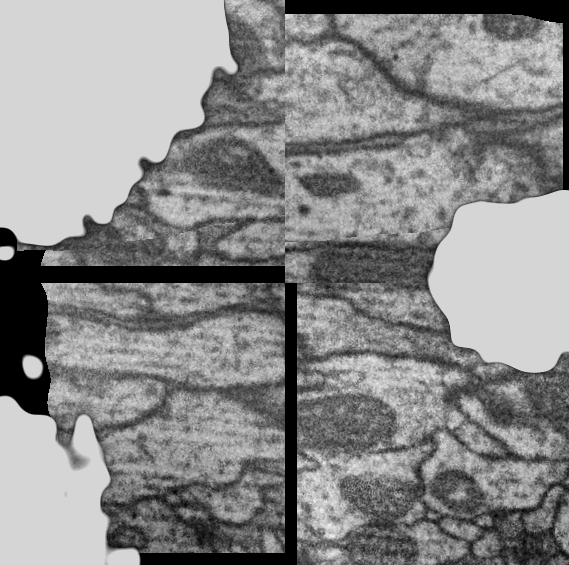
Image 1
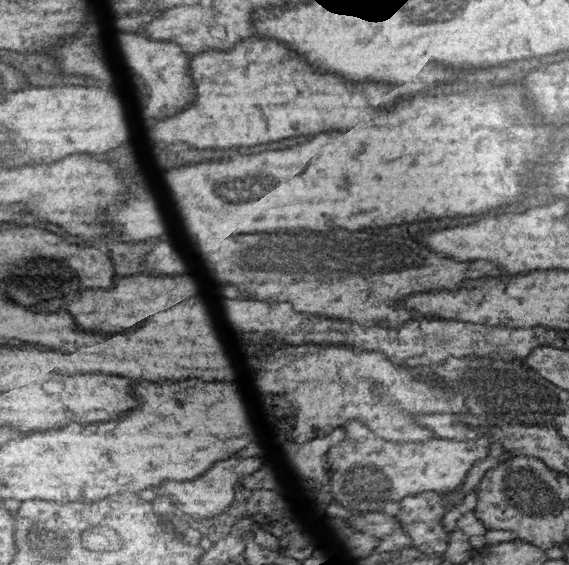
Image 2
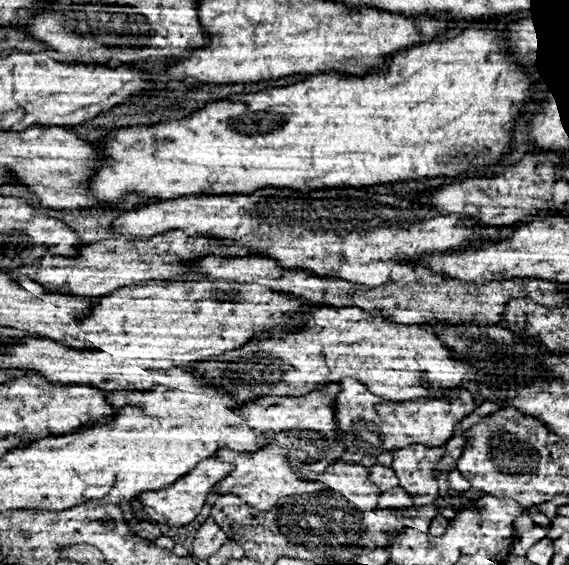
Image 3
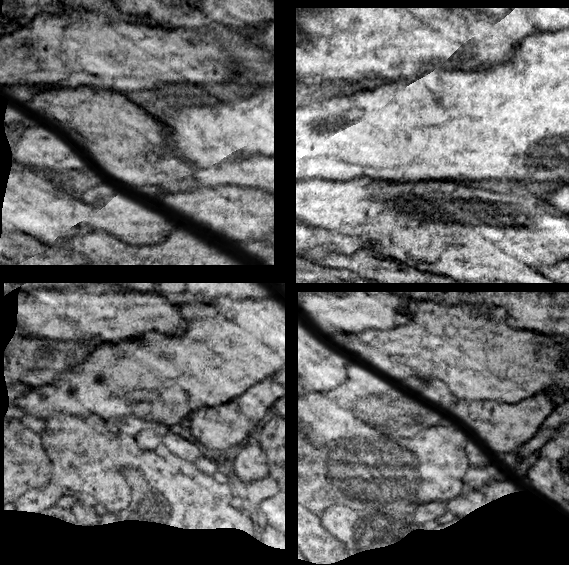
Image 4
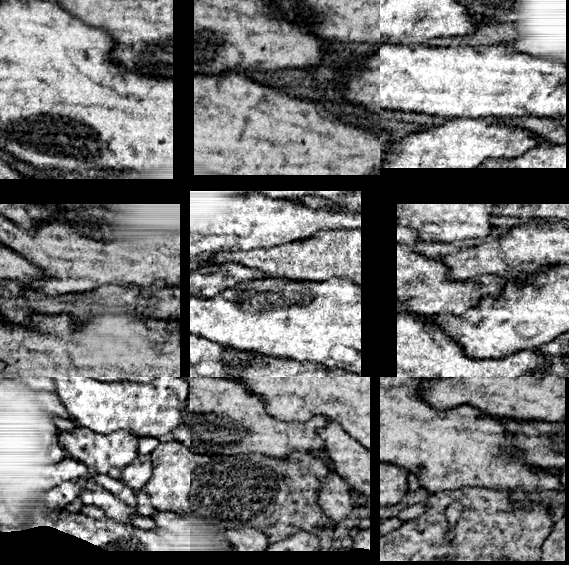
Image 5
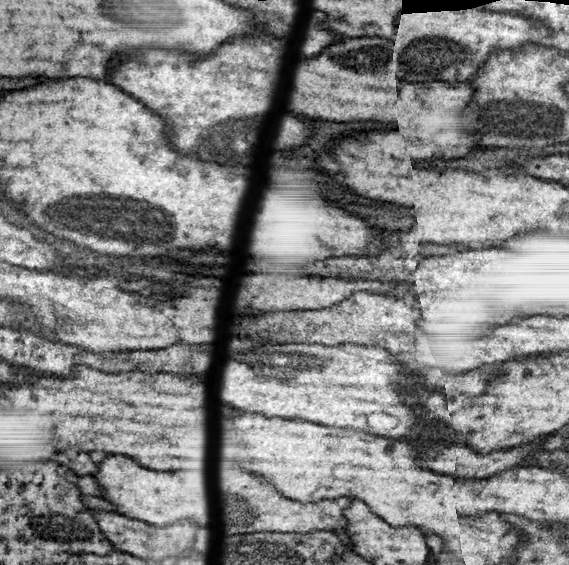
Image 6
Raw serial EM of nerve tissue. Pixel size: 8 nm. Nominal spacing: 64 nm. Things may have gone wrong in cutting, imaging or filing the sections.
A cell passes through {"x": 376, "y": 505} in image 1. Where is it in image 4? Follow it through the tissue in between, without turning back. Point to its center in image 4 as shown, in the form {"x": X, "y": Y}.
{"x": 384, "y": 394}

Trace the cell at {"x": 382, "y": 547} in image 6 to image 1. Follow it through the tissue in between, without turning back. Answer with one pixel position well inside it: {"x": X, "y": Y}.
{"x": 238, "y": 504}

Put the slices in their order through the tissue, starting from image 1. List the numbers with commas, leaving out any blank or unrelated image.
1, 2, 3, 4, 5, 6

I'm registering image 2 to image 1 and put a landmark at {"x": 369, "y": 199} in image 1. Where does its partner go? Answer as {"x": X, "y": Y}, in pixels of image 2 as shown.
{"x": 313, "y": 176}

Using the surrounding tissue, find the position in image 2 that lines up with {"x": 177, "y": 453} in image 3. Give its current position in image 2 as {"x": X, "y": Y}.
{"x": 210, "y": 446}

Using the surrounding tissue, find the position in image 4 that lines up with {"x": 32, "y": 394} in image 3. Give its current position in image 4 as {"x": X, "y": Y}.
{"x": 89, "y": 302}

